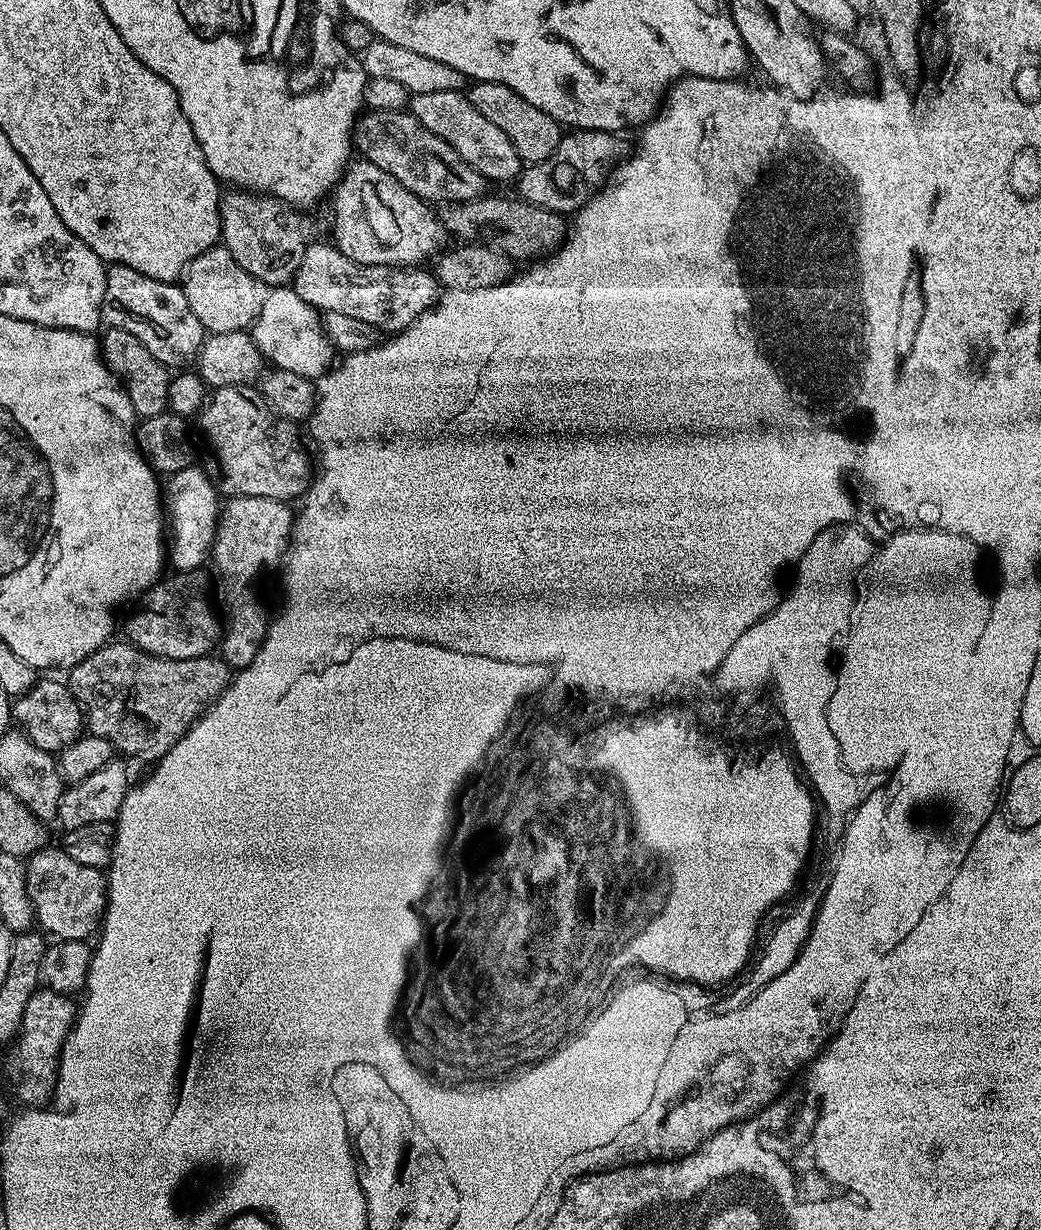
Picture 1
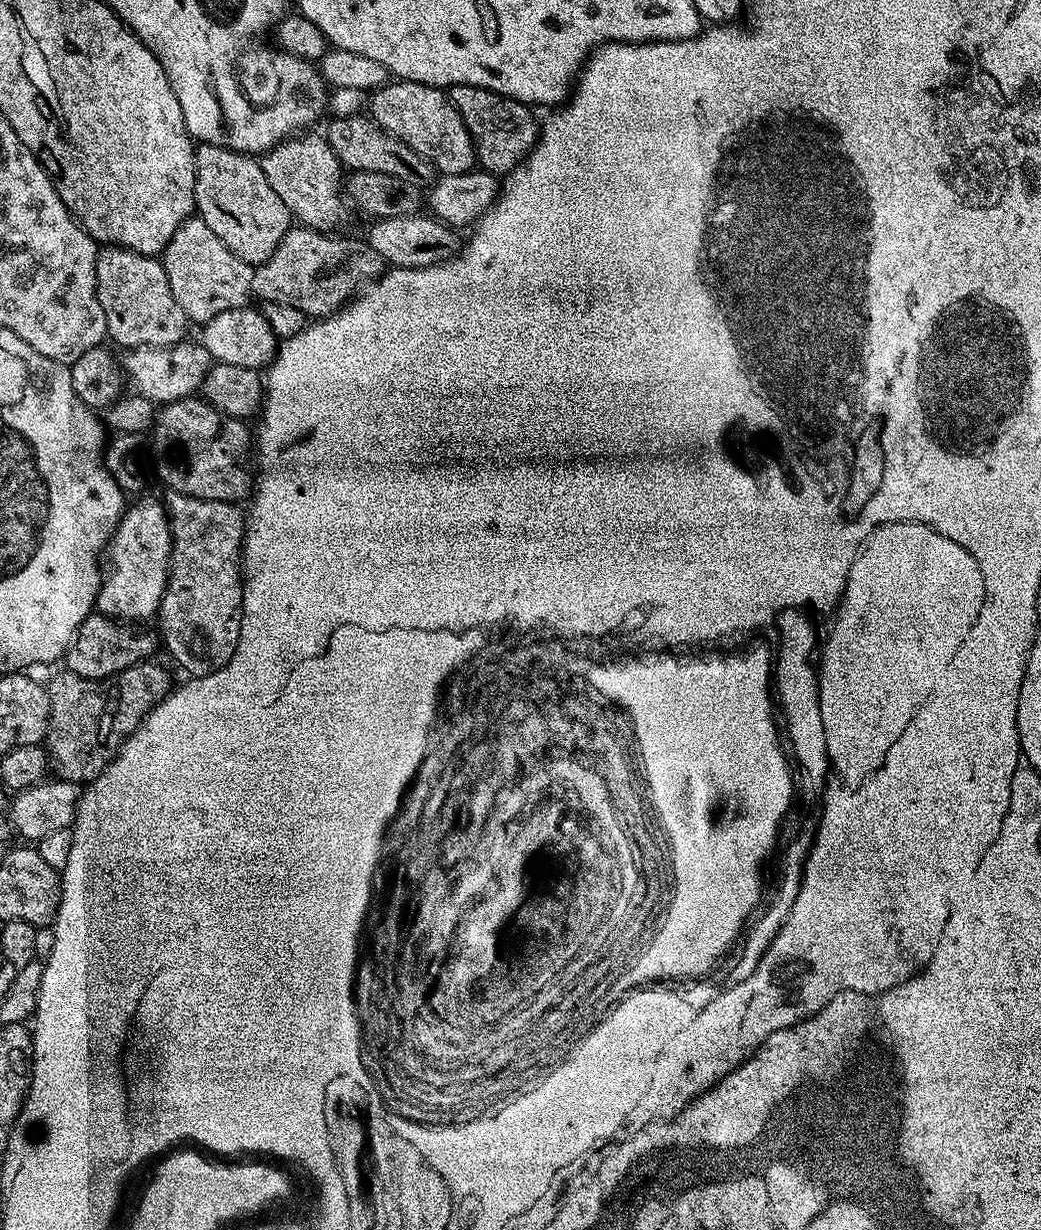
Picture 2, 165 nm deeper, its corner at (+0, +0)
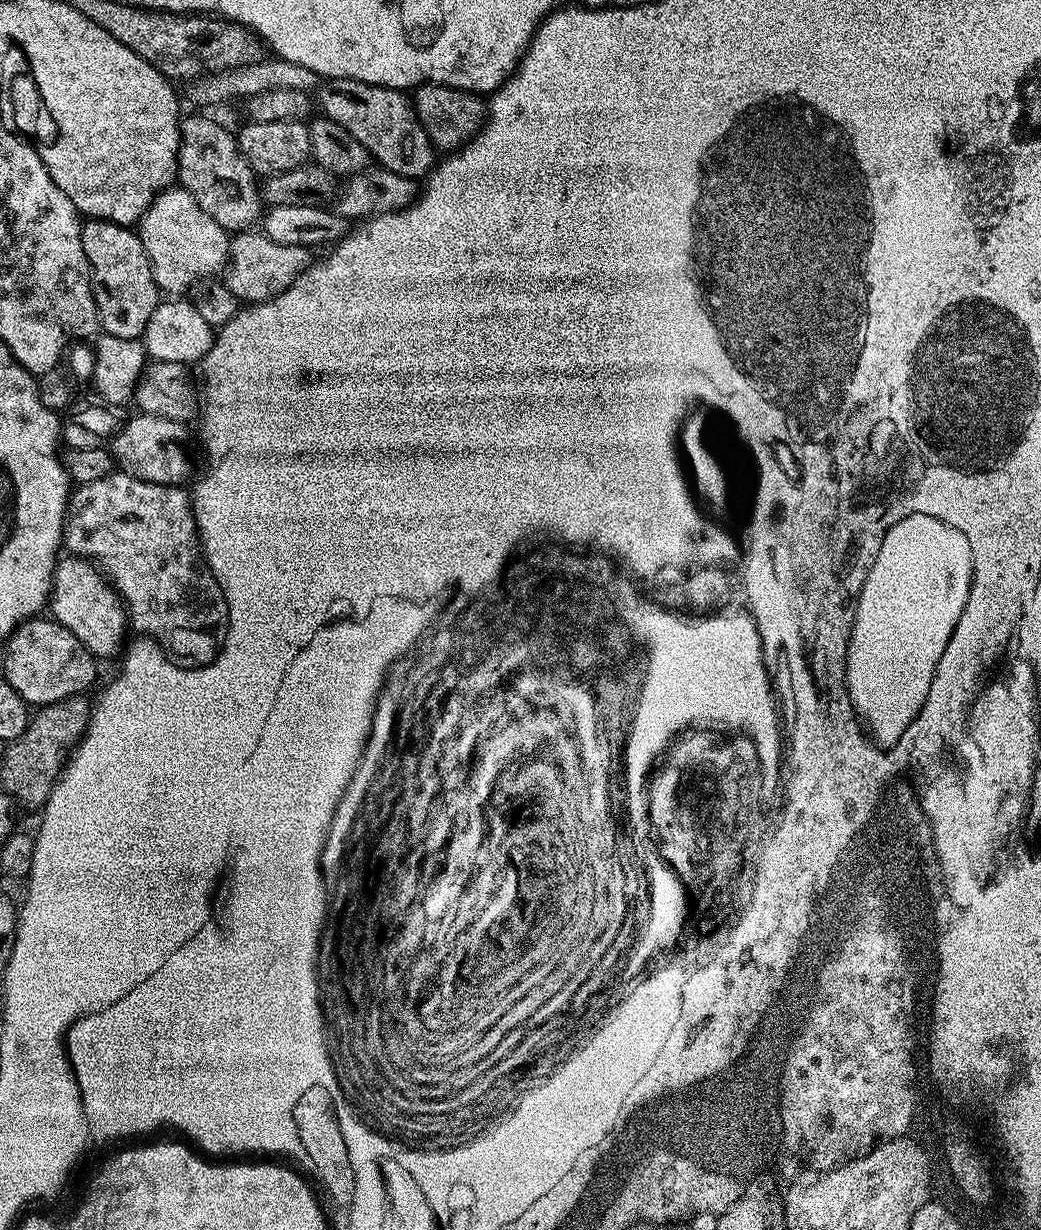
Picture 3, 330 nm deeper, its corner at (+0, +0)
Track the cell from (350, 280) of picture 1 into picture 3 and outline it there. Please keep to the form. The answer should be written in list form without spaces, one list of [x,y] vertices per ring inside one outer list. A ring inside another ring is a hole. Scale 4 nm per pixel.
[[[260,230],[235,233],[228,246],[228,263],[222,283],[232,291],[240,302],[259,302],[282,294],[297,276],[301,276],[314,262],[311,248],[281,246]],[[313,255],[313,256],[312,256]]]

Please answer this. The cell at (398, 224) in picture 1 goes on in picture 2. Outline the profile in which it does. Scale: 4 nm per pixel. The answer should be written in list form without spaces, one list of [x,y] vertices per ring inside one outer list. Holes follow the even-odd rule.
[[[297,134],[289,139],[281,140],[279,144],[275,144],[263,153],[259,157],[259,162],[262,166],[262,174],[266,174],[266,182],[270,182],[272,189],[278,193],[278,198],[286,202],[293,217],[305,228],[314,228],[318,232],[328,234],[339,229],[336,227],[339,226],[340,219],[344,216],[346,197],[342,191],[342,185],[346,179],[346,172],[323,135],[308,135],[312,134]]]

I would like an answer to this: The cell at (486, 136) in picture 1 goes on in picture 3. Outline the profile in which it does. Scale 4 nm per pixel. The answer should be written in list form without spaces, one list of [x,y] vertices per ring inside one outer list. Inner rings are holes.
[[[328,80],[318,88],[318,108],[323,119],[338,122],[362,146],[379,167],[399,176],[427,177],[438,160],[438,152],[420,124],[412,101],[399,88],[383,88],[357,80]]]

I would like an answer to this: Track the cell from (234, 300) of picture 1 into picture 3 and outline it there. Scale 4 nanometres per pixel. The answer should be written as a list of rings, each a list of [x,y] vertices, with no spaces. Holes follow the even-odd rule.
[[[179,186],[156,194],[138,221],[138,235],[150,258],[156,285],[164,294],[184,294],[187,288],[195,289],[201,282],[219,277],[228,263],[229,233]]]

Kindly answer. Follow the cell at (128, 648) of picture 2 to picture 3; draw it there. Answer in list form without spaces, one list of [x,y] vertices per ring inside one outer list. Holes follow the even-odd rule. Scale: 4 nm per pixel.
[[[44,618],[25,620],[23,624],[13,630],[11,636],[8,637],[7,644],[3,645],[3,679],[8,680],[10,686],[14,686],[14,690],[18,690],[18,694],[30,706],[56,704],[60,700],[70,699],[71,696],[87,693],[87,688],[96,680],[97,661],[92,652],[86,650],[86,646],[82,646],[82,642],[78,642],[78,638],[74,638],[74,634],[70,634],[70,630],[66,630],[66,626],[62,626],[51,618],[40,619]]]

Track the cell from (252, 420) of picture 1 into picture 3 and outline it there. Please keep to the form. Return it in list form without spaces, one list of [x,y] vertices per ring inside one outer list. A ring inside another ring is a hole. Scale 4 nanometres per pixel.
[[[136,414],[133,420],[128,420],[125,424],[123,421],[122,427],[110,441],[115,467],[127,476],[139,480],[149,480],[155,484],[183,485],[183,480],[188,475],[193,475],[192,460],[188,457],[188,427],[182,420],[143,414]]]

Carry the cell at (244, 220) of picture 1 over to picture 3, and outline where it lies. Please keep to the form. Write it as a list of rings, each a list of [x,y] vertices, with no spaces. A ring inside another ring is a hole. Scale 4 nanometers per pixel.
[[[198,114],[185,115],[180,123],[180,149],[176,163],[179,187],[184,188],[229,234],[242,232],[262,216],[262,188],[257,173],[236,145],[236,136],[218,122]]]

